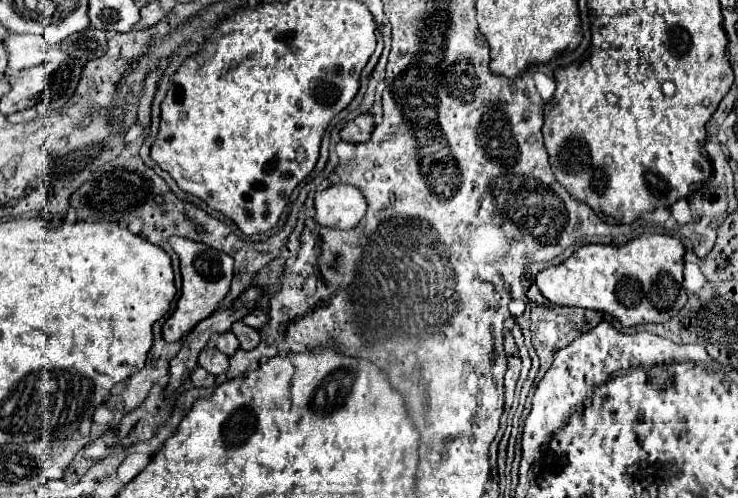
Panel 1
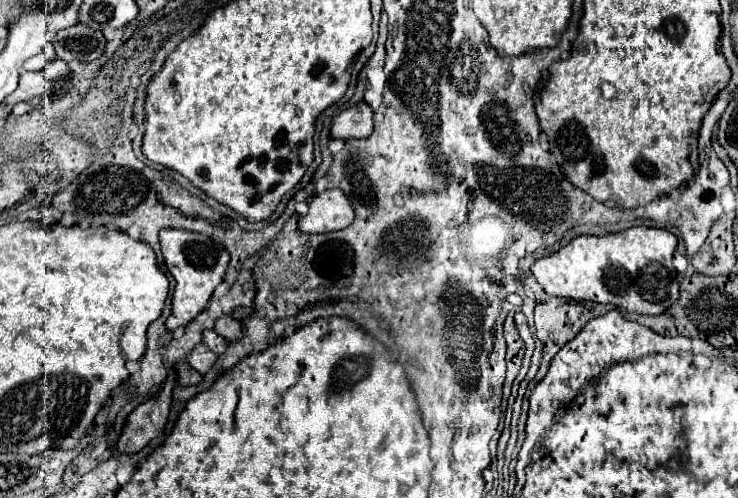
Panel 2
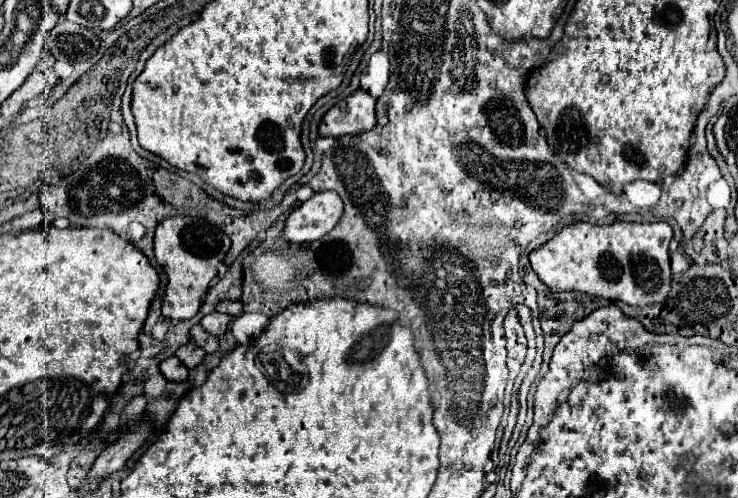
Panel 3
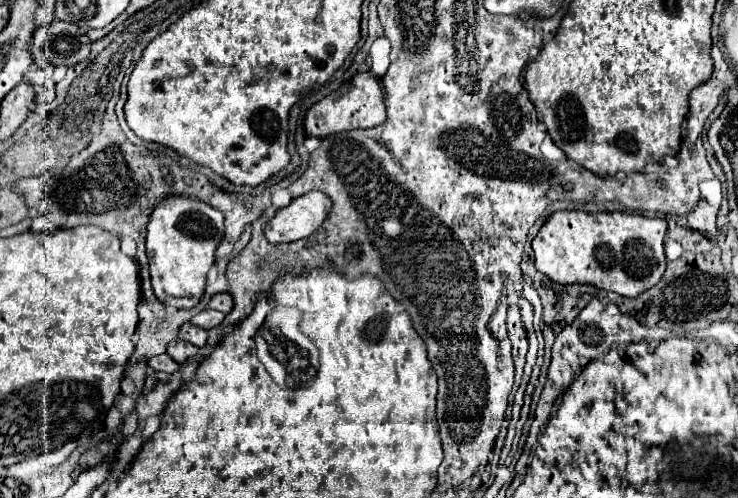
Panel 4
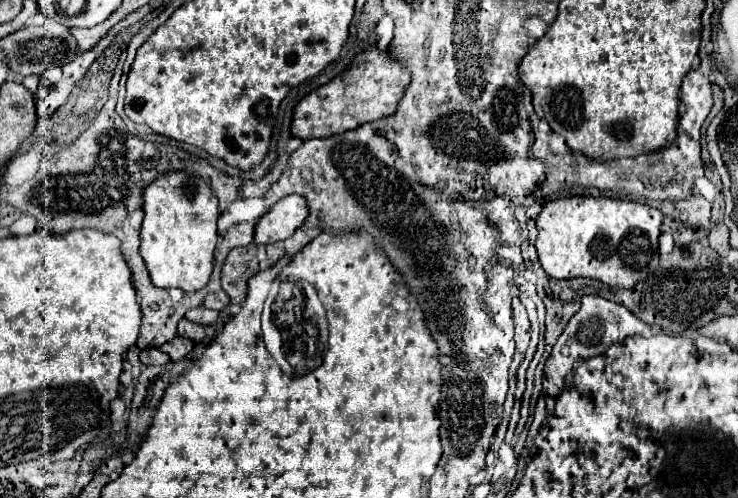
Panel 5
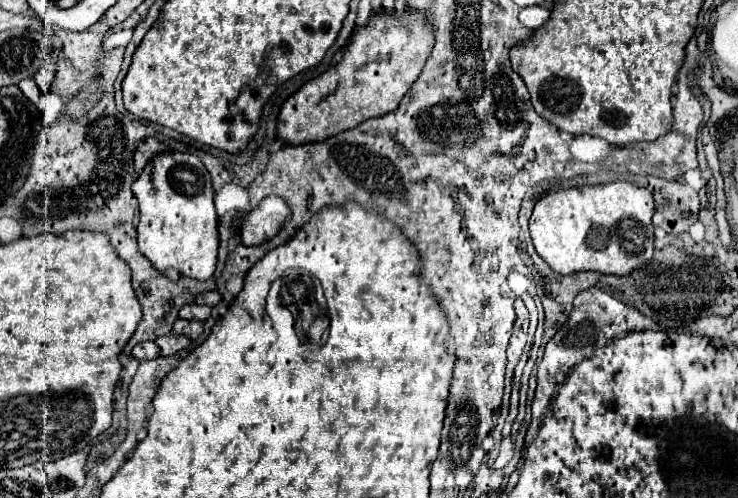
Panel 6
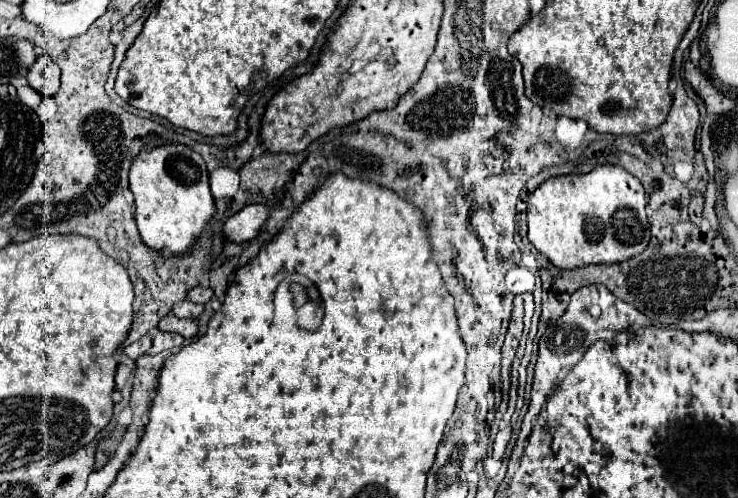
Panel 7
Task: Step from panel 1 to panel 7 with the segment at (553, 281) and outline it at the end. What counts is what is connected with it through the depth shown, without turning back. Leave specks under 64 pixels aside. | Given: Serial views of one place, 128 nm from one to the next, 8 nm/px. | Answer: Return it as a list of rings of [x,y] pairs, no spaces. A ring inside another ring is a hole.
[[[598,164],[588,174],[564,174],[544,180],[528,198],[528,240],[556,268],[580,268],[586,264],[616,264],[640,254],[650,242],[650,224],[646,220],[646,192],[636,176],[618,164]]]

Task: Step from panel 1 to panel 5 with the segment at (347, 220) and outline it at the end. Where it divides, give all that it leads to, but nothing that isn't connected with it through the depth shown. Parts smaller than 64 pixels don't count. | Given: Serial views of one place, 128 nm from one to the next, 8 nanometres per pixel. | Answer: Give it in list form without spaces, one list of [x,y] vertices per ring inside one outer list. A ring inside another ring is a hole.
[[[284,196],[258,220],[254,230],[254,242],[268,244],[284,240],[292,236],[292,232],[304,222],[306,216],[308,206],[304,204],[302,196]]]

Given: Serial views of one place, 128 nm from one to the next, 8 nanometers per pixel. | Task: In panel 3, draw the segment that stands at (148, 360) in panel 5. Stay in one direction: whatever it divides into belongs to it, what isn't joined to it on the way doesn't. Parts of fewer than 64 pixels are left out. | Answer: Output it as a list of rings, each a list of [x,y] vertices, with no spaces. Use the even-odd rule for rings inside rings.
[[[170,356],[160,362],[160,374],[172,382],[184,382],[188,378],[188,368],[184,368],[184,364],[176,360],[176,356]]]

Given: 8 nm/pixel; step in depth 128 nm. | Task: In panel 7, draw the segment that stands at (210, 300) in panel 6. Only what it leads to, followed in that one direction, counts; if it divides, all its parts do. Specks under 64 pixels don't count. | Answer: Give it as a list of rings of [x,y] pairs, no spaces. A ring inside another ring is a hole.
[[[194,286],[192,290],[188,290],[188,300],[196,302],[196,304],[206,304],[212,296],[214,296],[214,292],[212,292],[210,288],[200,288],[200,286]]]

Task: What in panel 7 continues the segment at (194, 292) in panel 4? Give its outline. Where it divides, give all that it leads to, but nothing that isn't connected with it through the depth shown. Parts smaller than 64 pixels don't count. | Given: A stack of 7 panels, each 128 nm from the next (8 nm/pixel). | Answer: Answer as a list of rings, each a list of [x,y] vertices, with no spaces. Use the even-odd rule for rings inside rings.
[[[178,142],[156,146],[150,152],[146,148],[142,148],[130,166],[130,190],[134,194],[136,224],[138,224],[142,240],[154,250],[168,250],[170,254],[176,254],[176,256],[190,252],[190,246],[202,234],[206,222],[216,212],[214,198],[212,198],[210,186],[208,186],[208,170],[206,170],[202,156],[198,152],[194,152],[192,148],[178,144]]]

